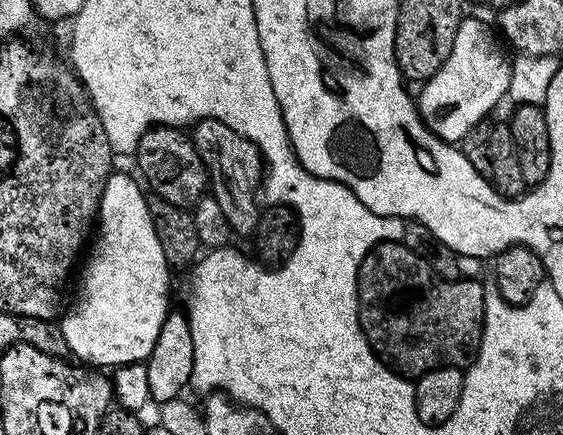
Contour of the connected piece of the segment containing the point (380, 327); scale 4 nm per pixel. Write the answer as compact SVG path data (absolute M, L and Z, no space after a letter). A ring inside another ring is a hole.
M385 242L375 244L364 256L364 261L360 263L360 269L356 275L356 305L358 306L358 315L360 315L360 328L364 331L365 338L368 339L368 345L372 347L377 358L383 364L388 365L393 372L405 378L418 378L435 368L463 368L467 369L474 361L476 355L480 352L480 343L484 337L484 294L486 288L476 280L467 280L461 278L456 281L444 281L442 277L434 272L428 261L410 250L401 242Z

